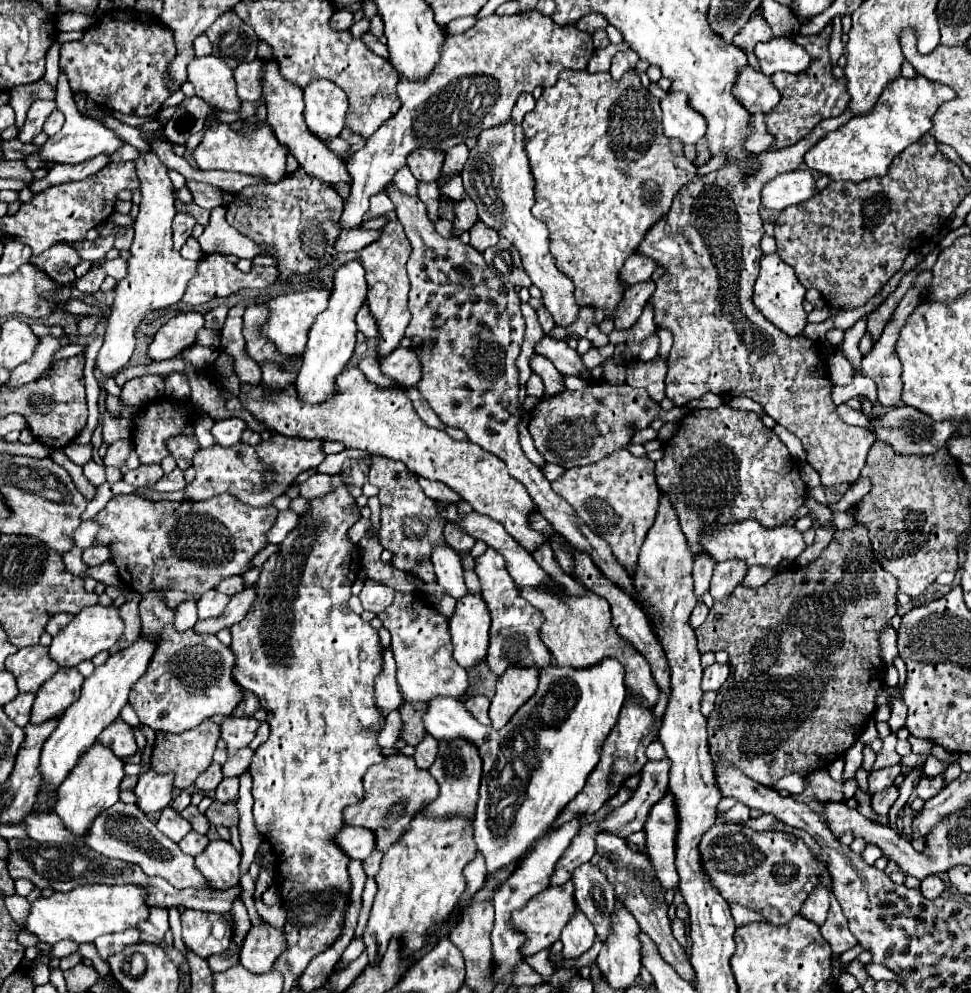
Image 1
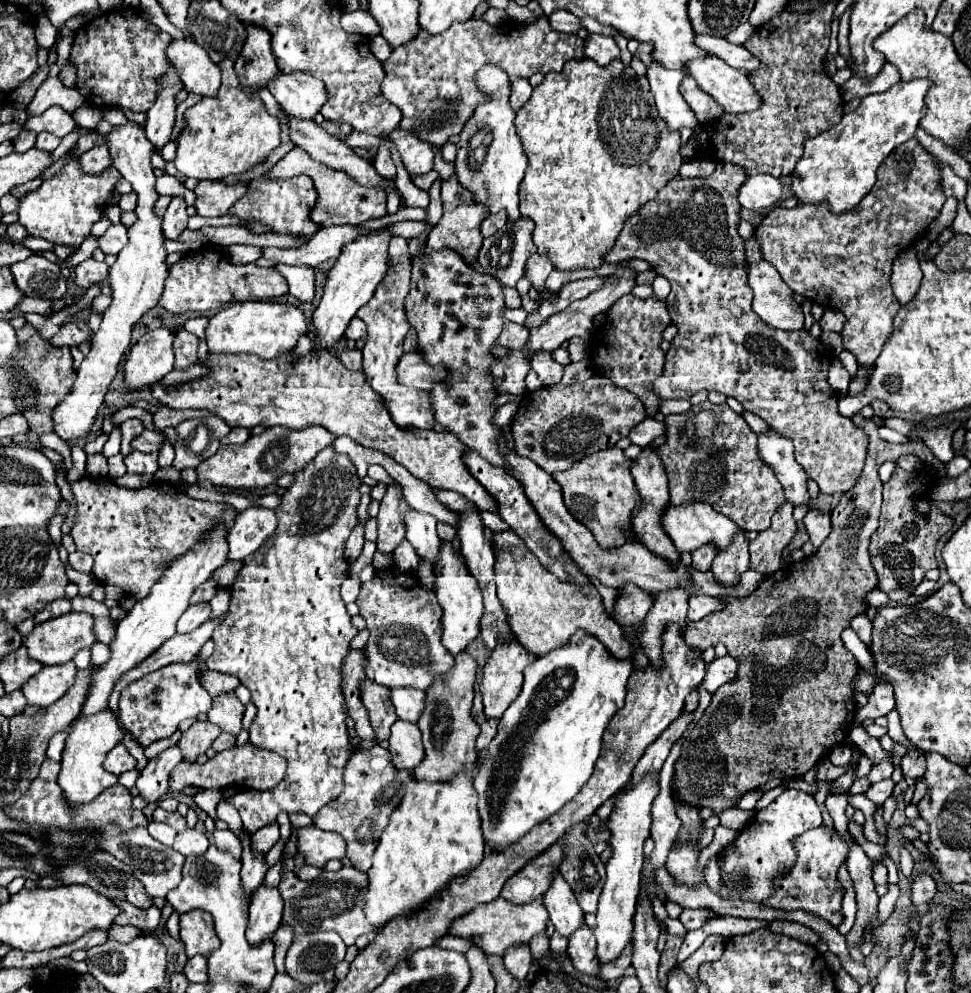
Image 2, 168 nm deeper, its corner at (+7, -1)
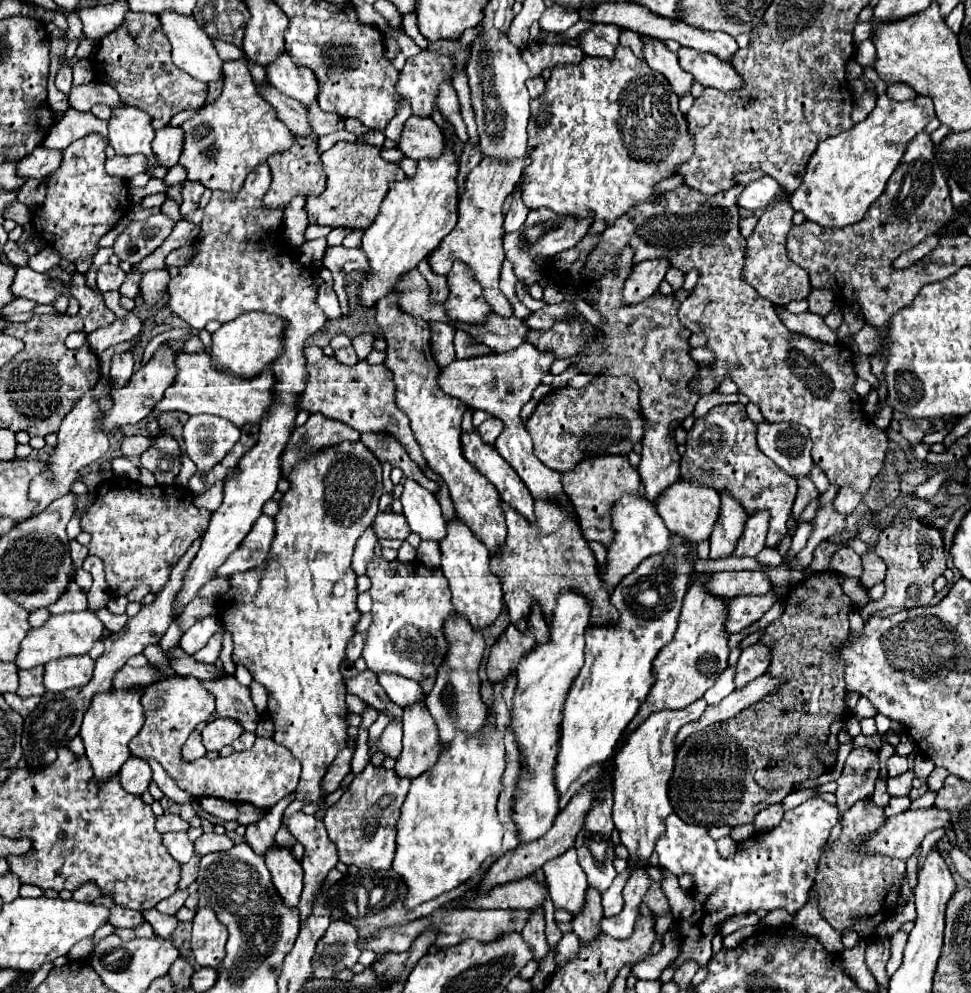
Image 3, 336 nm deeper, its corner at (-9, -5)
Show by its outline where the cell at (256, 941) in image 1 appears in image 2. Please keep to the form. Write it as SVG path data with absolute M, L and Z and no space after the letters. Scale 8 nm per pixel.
M260 885L254 891L250 899L250 915L246 929L246 939L252 947L258 947L276 933L282 919L282 907L284 903L278 889L268 889Z

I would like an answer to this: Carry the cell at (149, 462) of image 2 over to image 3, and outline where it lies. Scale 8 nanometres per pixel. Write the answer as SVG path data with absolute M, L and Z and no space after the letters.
M158 433L152 439L152 447L142 453L140 463L156 477L158 485L172 485L180 471L180 445L170 433Z

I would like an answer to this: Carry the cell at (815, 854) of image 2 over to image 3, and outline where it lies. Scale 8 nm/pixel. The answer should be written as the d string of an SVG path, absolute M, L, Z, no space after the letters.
M938 807L904 811L900 815L886 819L884 827L880 827L876 835L868 837L866 851L908 859L914 853L914 849L922 843L928 831L948 825L950 825L948 811Z

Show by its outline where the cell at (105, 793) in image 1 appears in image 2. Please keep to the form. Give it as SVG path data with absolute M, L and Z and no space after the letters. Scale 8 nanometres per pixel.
M102 711L96 715L88 715L88 717L78 717L72 723L72 731L66 741L66 749L62 753L62 769L58 775L58 785L62 787L68 805L78 807L78 805L90 803L108 787L118 785L118 777L104 771L102 765L104 765L108 751L116 743L120 743L122 737L124 737L124 731L120 729L118 717L112 711Z

